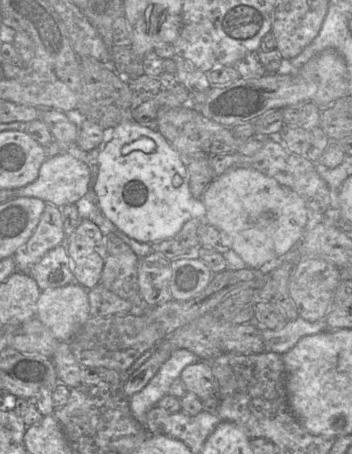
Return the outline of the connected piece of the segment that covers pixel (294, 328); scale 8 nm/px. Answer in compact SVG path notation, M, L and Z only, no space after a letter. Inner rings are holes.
M300 317L287 321L281 329L267 329L259 327L264 342L265 352L274 352L280 355L292 349L301 338L318 334L328 330L324 320L308 322Z

